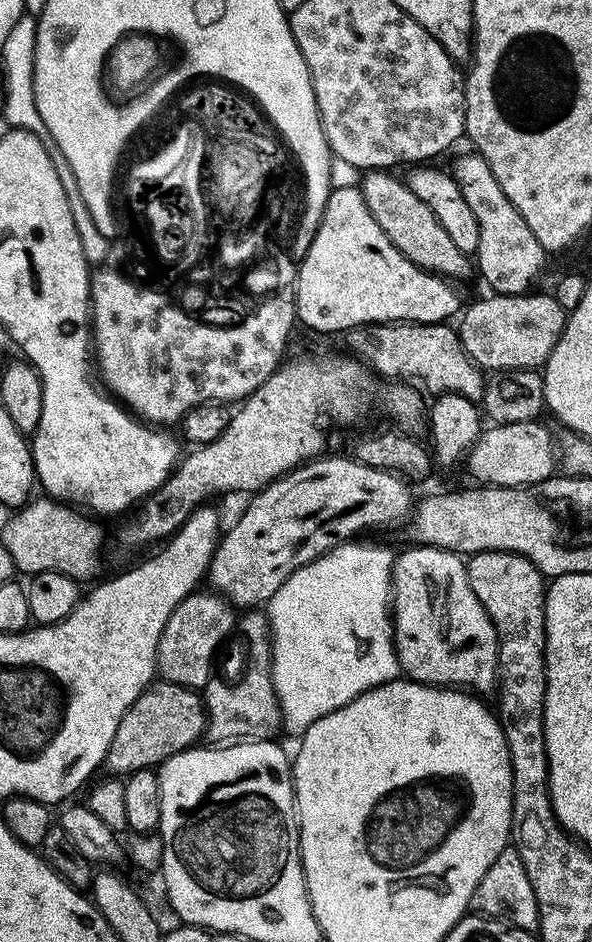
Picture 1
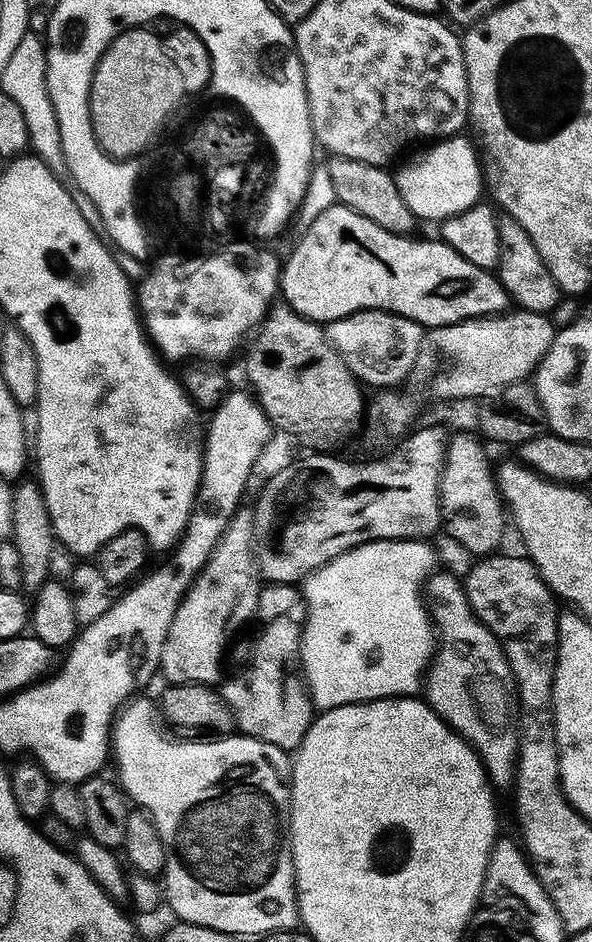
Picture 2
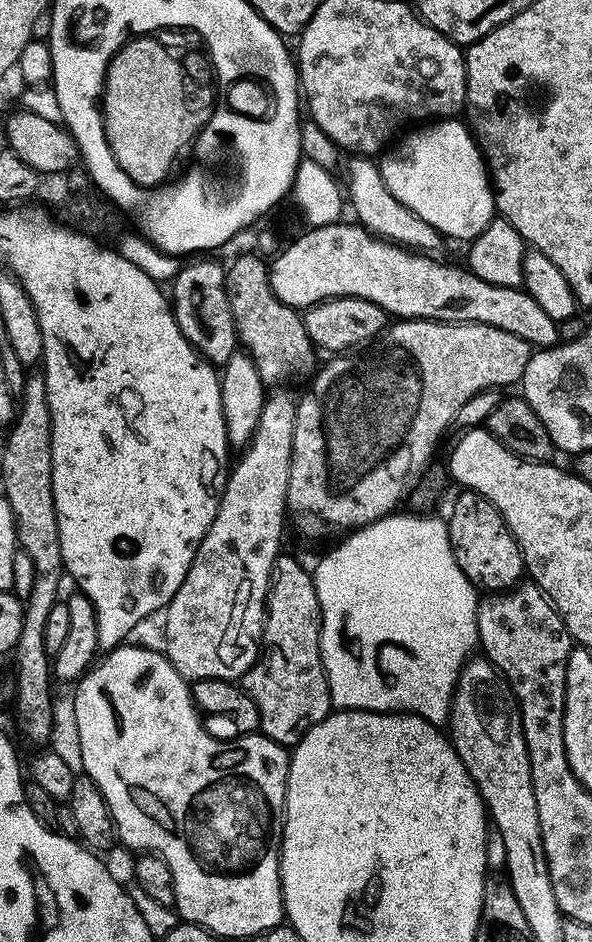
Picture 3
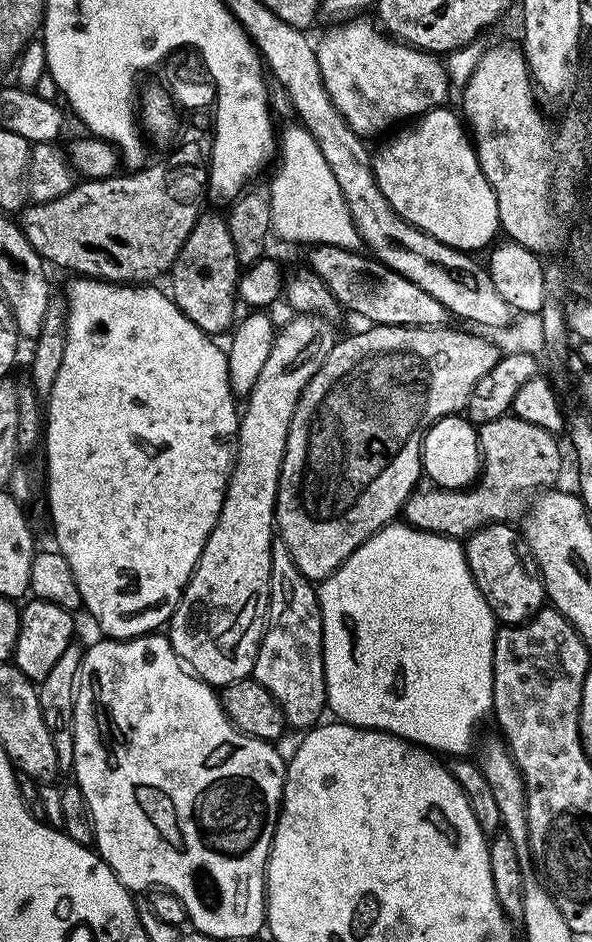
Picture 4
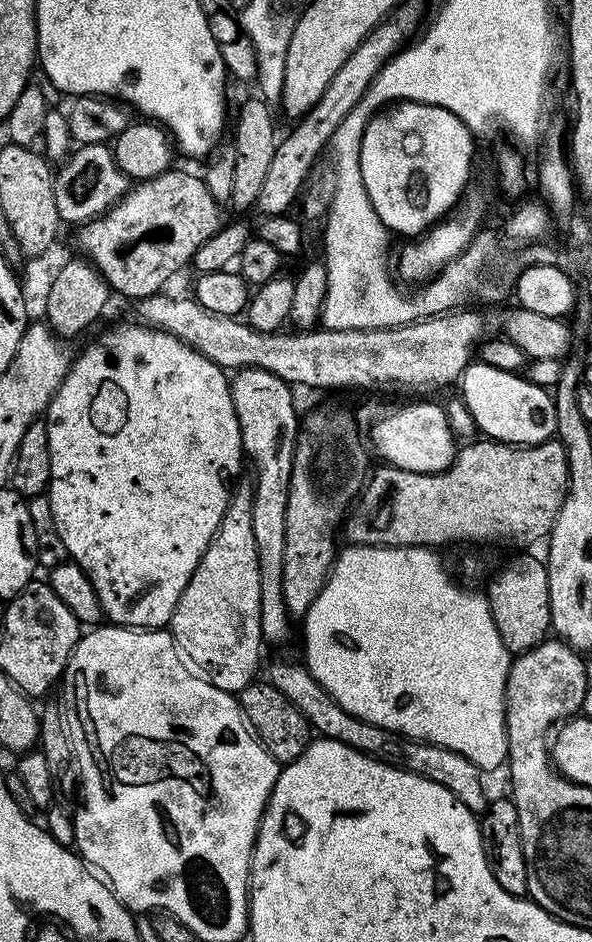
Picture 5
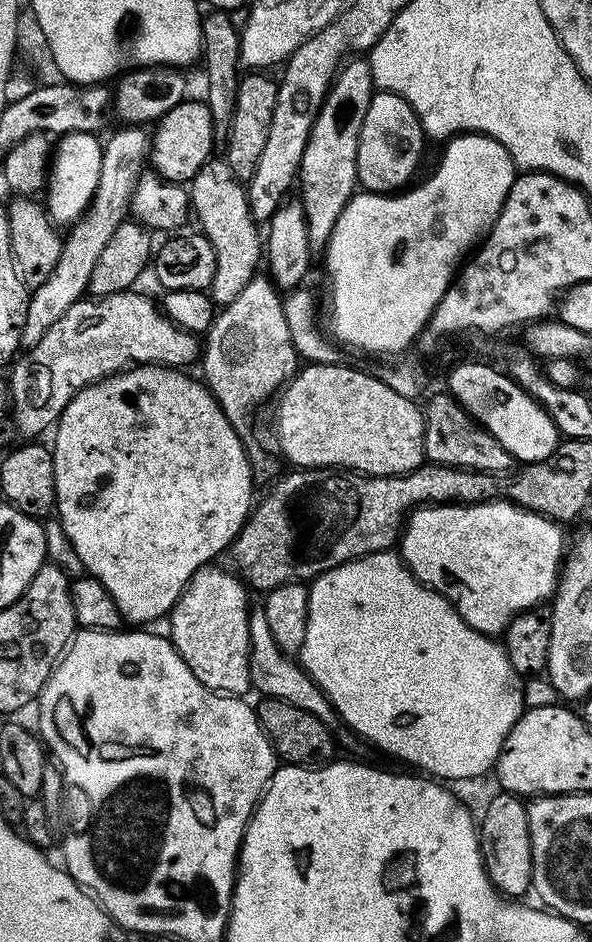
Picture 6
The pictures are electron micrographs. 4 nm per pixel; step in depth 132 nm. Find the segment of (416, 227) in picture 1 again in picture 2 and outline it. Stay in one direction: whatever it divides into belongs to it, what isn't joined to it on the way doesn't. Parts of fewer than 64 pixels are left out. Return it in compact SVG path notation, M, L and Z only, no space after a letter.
M344 156L329 157L326 163L339 203L362 214L363 217L370 218L372 222L382 226L383 229L400 235L407 235L413 231L416 217L406 206L405 200L397 190L395 177L385 167L360 163L354 159L346 159Z

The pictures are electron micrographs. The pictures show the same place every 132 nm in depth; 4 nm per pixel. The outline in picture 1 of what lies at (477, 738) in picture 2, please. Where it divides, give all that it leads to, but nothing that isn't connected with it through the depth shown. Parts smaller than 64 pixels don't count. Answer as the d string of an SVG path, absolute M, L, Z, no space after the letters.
M408 546L404 553L397 555L392 561L392 598L390 601L392 614L392 627L396 641L396 657L400 663L401 673L409 680L417 680L420 684L430 684L434 688L458 688L467 690L473 694L485 694L484 692L495 693L498 688L498 673L500 670L500 659L498 650L500 643L496 637L494 626L474 590L470 590L468 581L468 570L465 561L455 552L447 552L444 548L433 548L431 546Z

